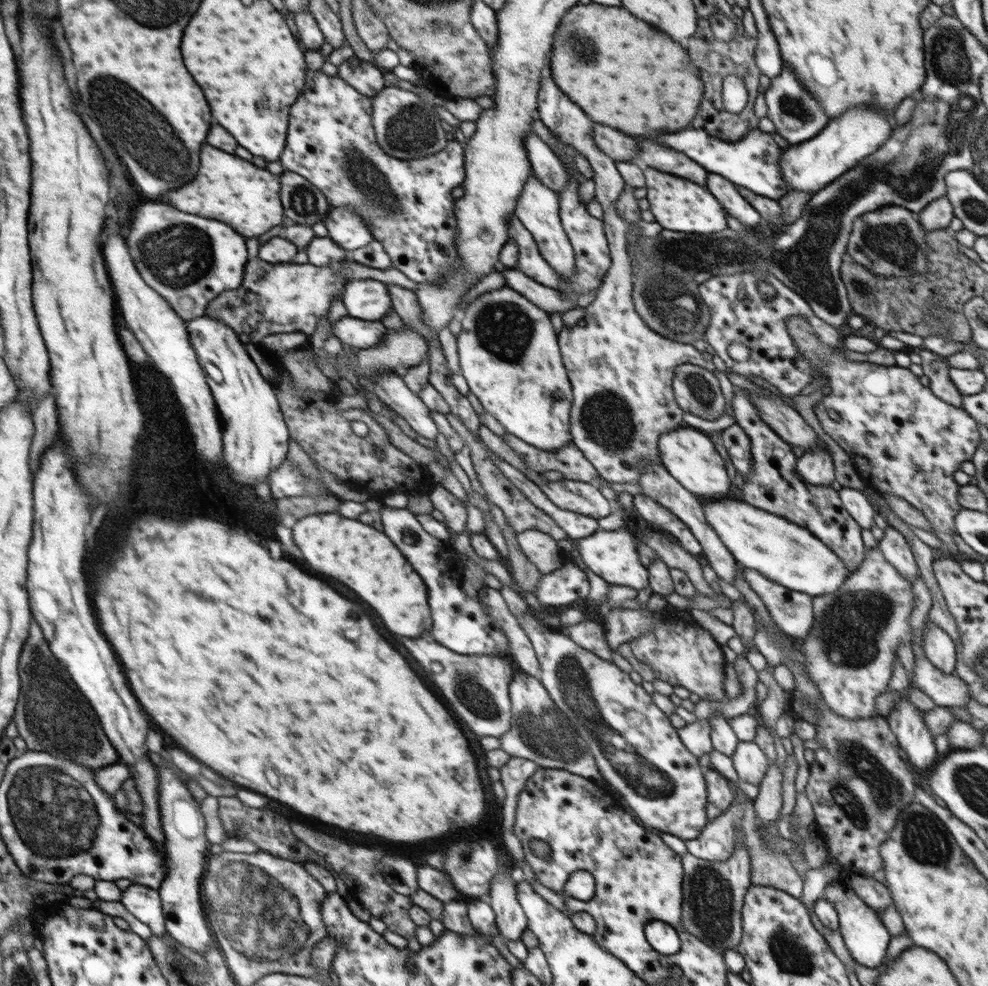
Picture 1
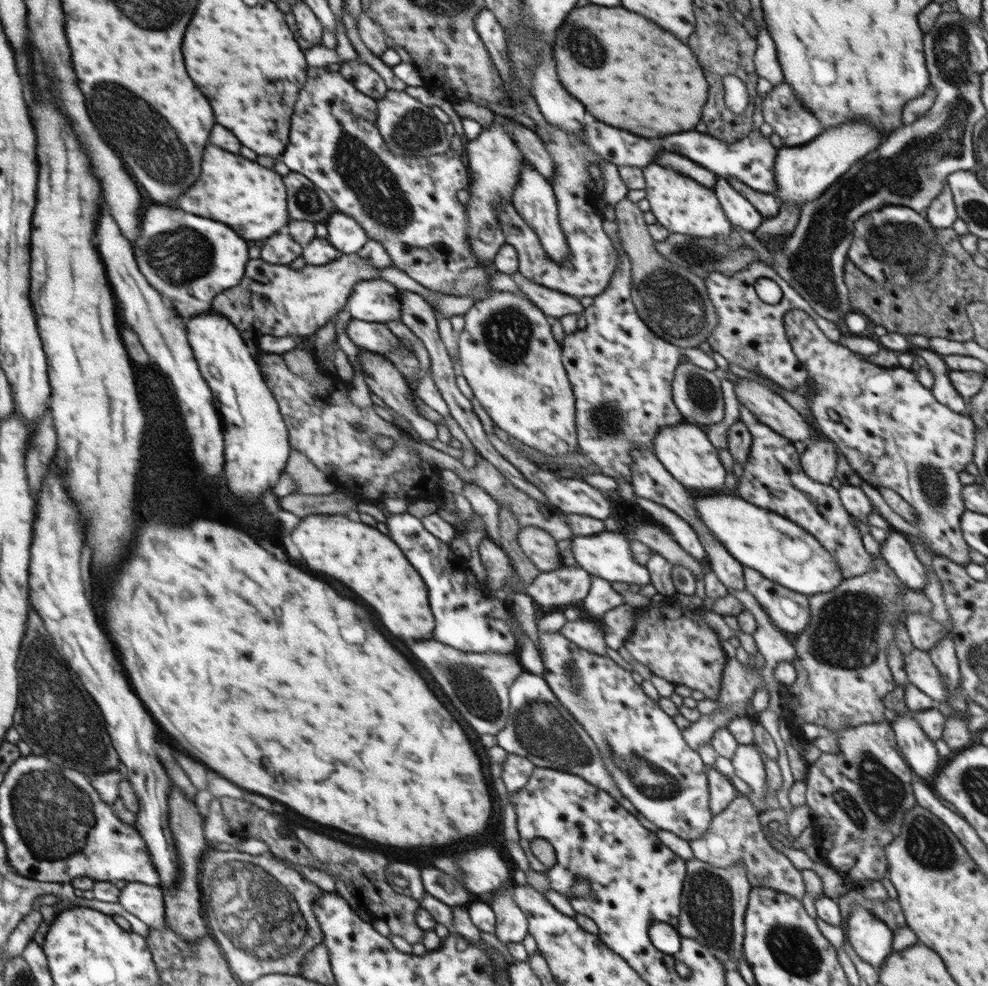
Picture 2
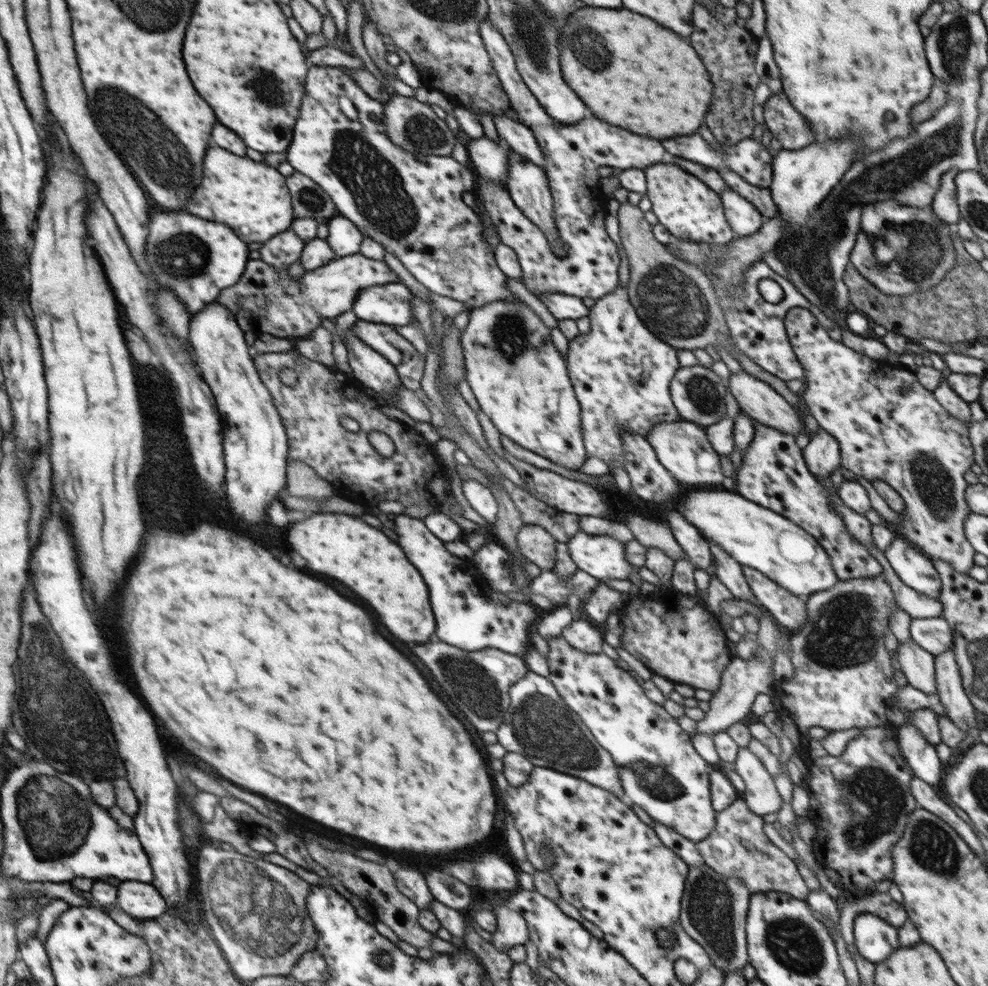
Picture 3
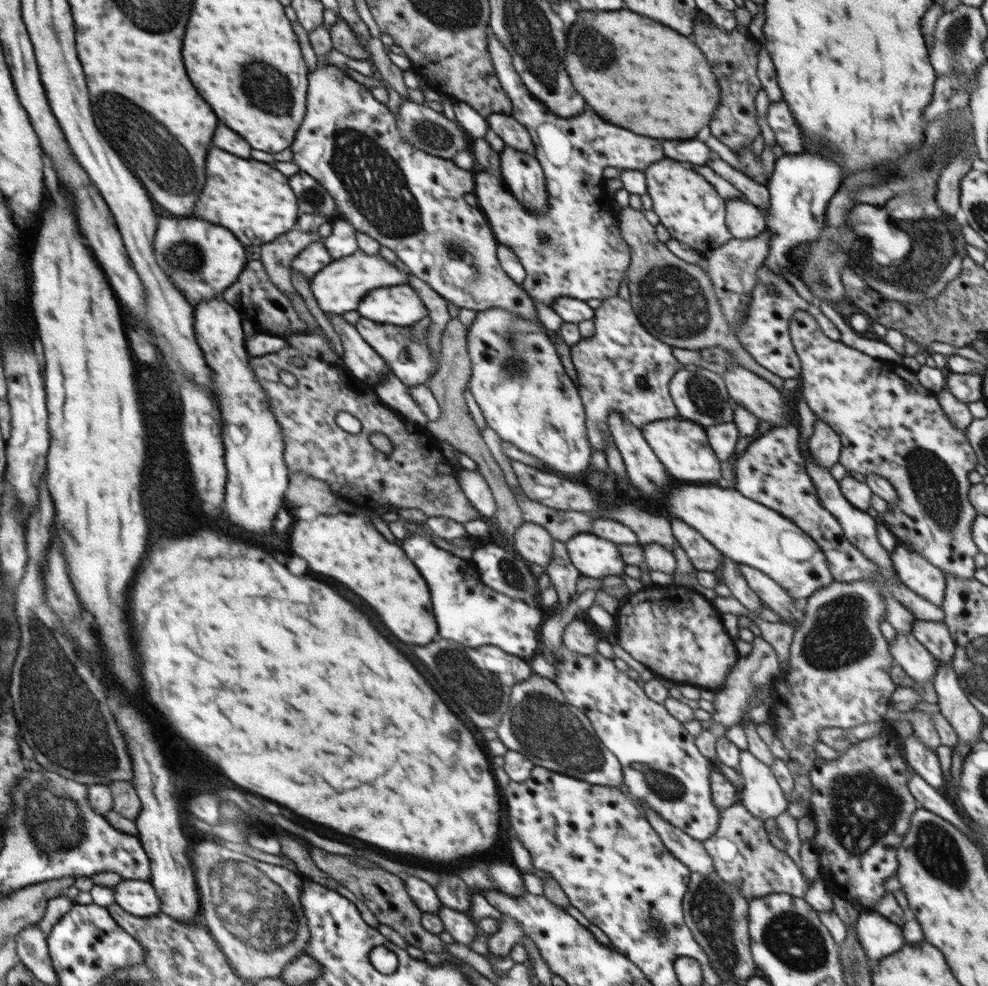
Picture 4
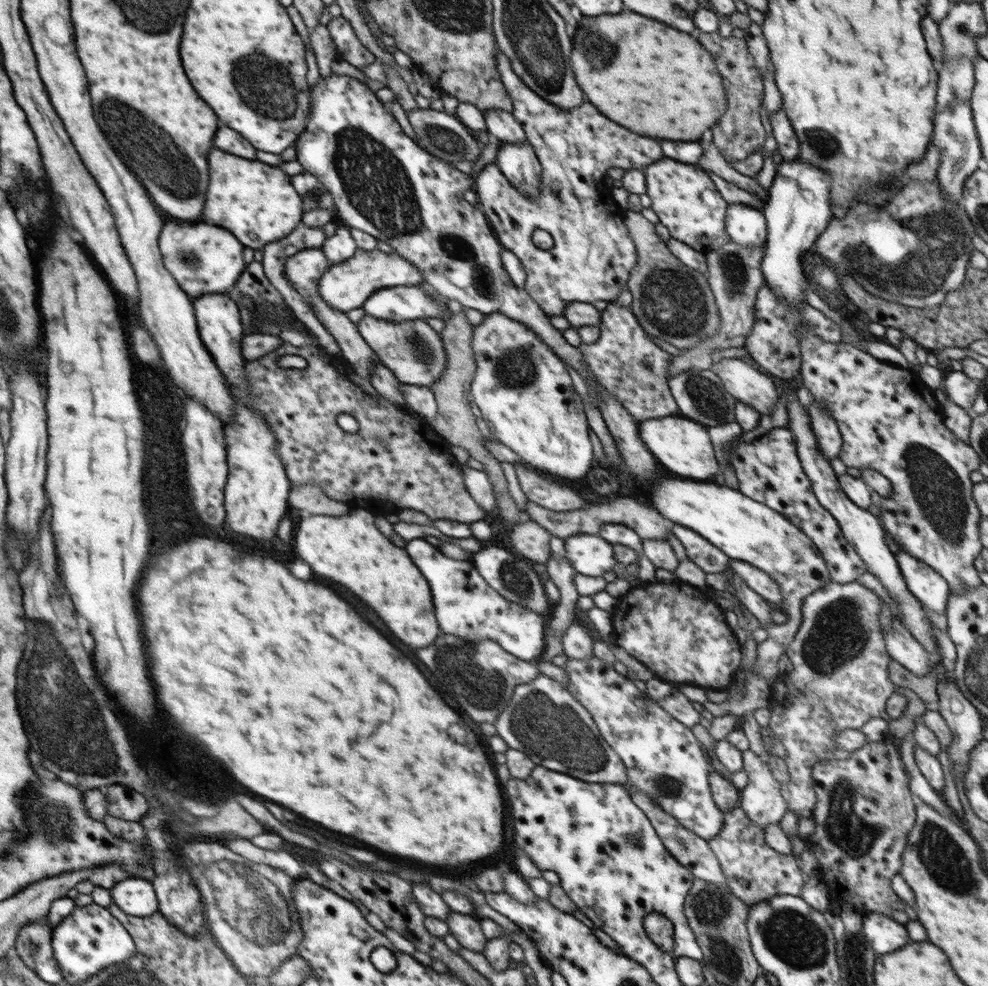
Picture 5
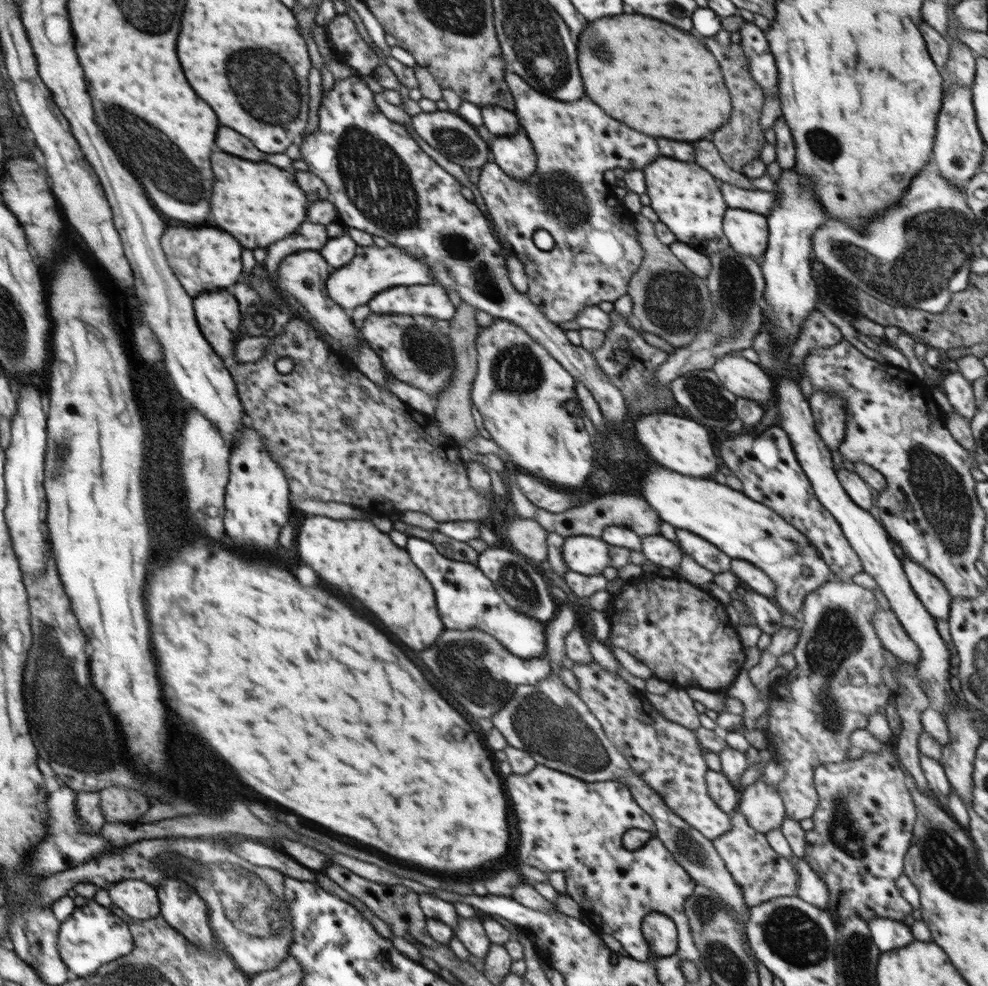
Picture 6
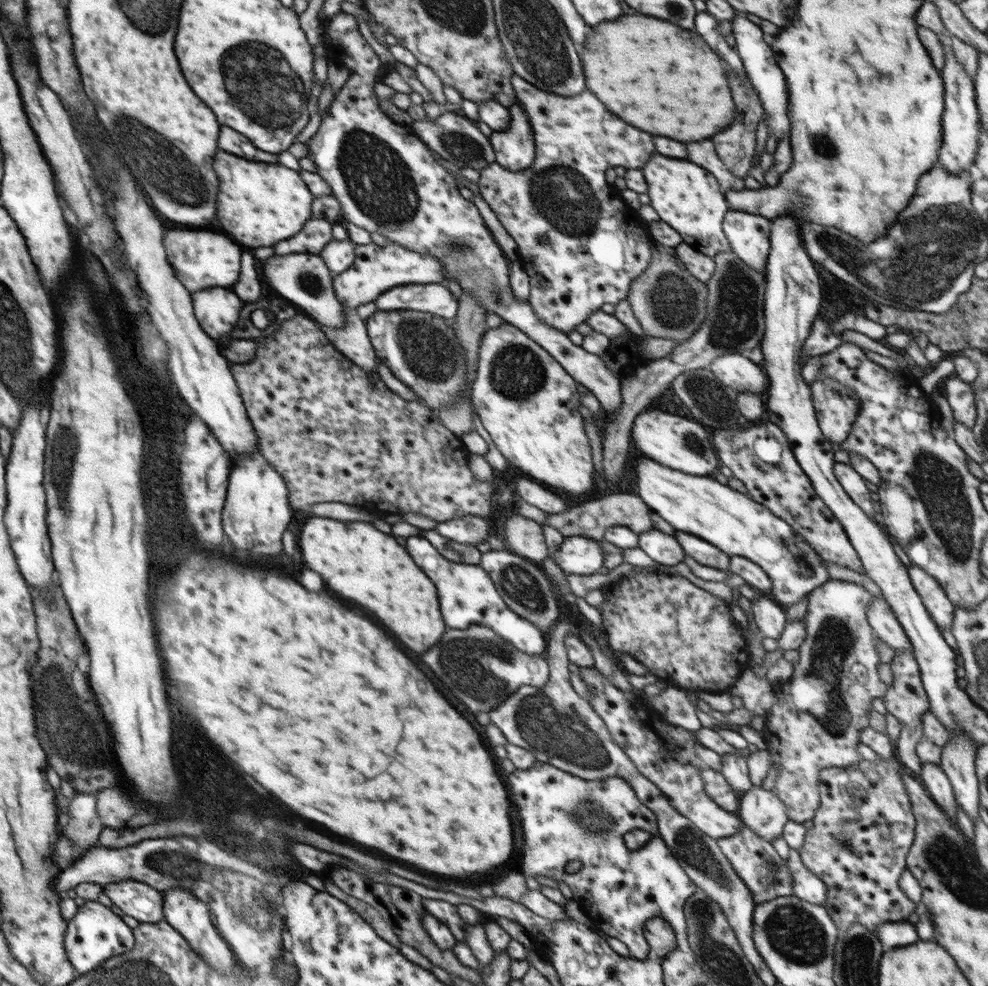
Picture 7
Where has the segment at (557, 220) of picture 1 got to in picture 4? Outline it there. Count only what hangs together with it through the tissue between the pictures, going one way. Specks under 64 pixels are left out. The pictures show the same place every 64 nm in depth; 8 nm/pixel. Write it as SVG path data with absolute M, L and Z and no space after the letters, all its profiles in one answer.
M505 146L500 152L501 175L520 205L536 217L549 212L546 178L537 158Z

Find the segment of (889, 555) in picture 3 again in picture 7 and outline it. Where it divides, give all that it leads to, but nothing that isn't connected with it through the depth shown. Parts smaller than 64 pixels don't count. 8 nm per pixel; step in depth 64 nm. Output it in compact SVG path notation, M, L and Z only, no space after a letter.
M916 565L907 568L907 572L913 588L920 596L932 620L936 622L941 631L950 629L956 608L952 605L952 601L948 599L938 580Z

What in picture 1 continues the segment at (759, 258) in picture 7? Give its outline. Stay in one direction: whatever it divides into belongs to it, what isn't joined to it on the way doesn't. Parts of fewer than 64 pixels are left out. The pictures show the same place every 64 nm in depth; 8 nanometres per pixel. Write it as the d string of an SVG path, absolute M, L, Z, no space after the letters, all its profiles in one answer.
M708 174L706 188L748 230L760 222L760 214L738 193L738 189L736 189L736 185L733 182L724 180L720 174Z

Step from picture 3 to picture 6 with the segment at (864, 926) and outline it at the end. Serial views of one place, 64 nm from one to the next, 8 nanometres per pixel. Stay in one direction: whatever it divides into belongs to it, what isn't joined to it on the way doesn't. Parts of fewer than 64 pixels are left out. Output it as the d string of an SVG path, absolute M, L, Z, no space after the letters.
M874 917L868 921L868 928L881 953L905 947L914 940L910 926L903 921Z

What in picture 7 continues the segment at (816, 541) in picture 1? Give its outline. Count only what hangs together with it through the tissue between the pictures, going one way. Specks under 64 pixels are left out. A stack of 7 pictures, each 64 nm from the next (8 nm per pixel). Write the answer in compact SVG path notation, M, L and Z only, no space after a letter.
M648 457L638 458L636 472L638 472L638 486L640 486L638 496L650 507L650 510L658 512L658 516L662 516L674 529L680 528L682 532L703 538L705 542L728 554L728 557L743 557L760 566L772 582L772 596L784 609L800 602L804 596L831 581L827 564L804 541L804 537L800 536L784 519L769 511L768 507L754 502L743 493L728 485L718 484L716 480L706 478L706 476L688 476L688 474L670 470L666 466L660 466L658 462L652 462Z

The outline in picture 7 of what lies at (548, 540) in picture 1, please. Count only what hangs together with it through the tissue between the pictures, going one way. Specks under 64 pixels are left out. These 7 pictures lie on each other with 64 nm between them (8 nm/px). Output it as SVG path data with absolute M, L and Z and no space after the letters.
M512 515L505 523L504 536L511 552L530 562L540 563L550 557L542 524L520 515Z

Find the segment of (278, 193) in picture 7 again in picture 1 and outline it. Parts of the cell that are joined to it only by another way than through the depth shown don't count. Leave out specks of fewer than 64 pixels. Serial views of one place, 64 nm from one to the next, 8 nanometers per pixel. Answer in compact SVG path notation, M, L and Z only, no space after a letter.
M204 146L200 174L196 174L196 178L182 188L172 190L172 194L168 194L168 204L184 210L186 214L204 214L204 218L228 222L228 226L236 226L236 230L240 230L246 238L254 238L282 222L284 214L278 196L280 188L279 176L276 178L270 172L236 158L234 154Z

